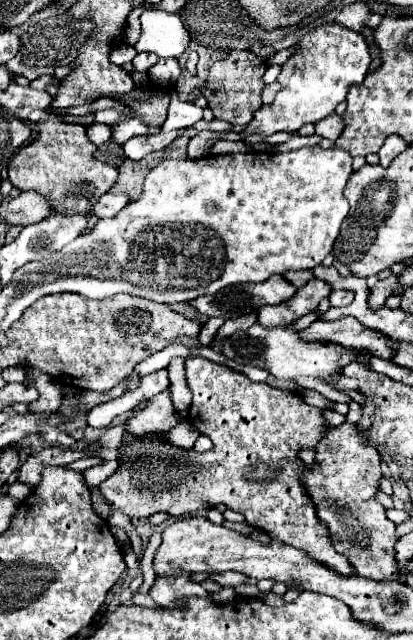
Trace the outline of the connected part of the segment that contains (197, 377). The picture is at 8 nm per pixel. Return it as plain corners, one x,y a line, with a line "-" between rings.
200,356
186,360
186,380
194,394
186,418
192,426
196,426
200,434
210,436
214,448
204,454
194,454
194,450
184,452
160,442
158,434
148,434
140,444
134,444
130,448
122,446
120,450
124,452
124,458
120,468
100,484
100,490
106,496
108,504
112,508
122,508
130,518
152,516
156,512
168,512
176,518
184,518
194,516
208,506
226,504
230,510
242,512
250,526
258,526
258,530
266,532
270,538
304,550
308,556
312,556
312,560
328,564
328,568
332,568
332,572
336,572
338,576
356,574
346,556
334,550
328,528
320,524
316,506
312,504
312,500
308,500
308,488
300,484
300,472
304,472
304,468
308,466
300,460
298,452
304,448
316,448
320,436
324,436
330,426
322,414
322,408
306,404
300,394
272,388
266,382
252,382
246,374

